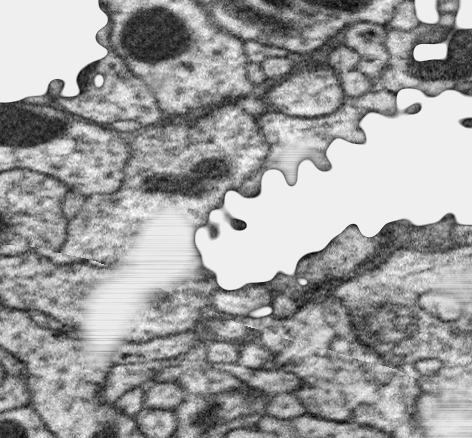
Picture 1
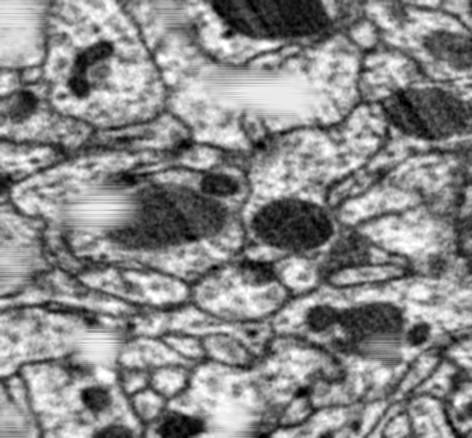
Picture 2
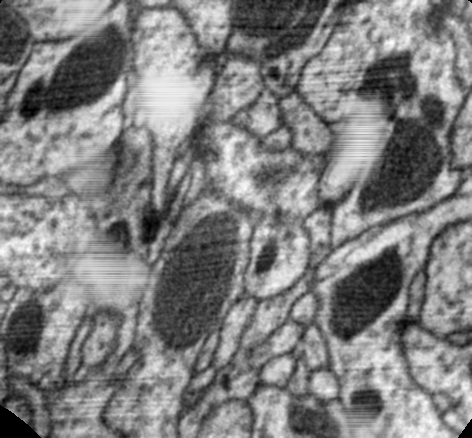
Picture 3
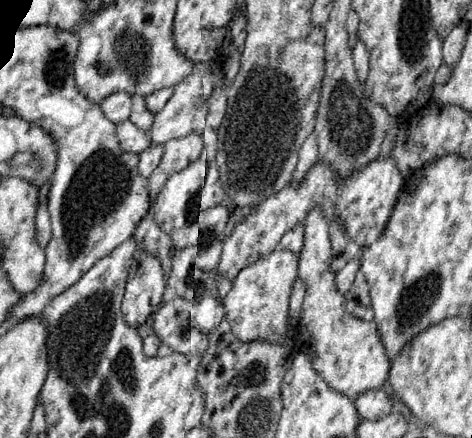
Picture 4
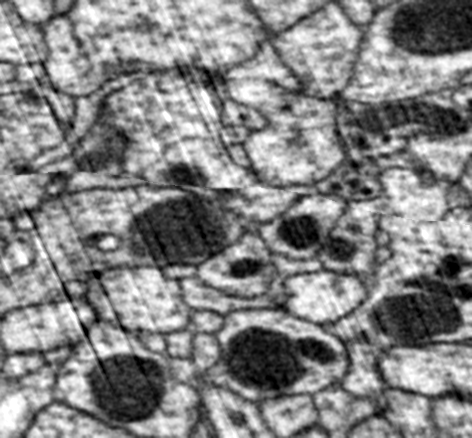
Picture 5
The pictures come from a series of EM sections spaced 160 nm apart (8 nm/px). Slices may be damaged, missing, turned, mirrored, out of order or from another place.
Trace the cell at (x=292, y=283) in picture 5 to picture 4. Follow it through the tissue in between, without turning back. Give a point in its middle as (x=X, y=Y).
(x=145, y=287)

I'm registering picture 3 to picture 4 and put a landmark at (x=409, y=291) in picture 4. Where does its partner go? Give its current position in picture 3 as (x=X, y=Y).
(x=86, y=90)

